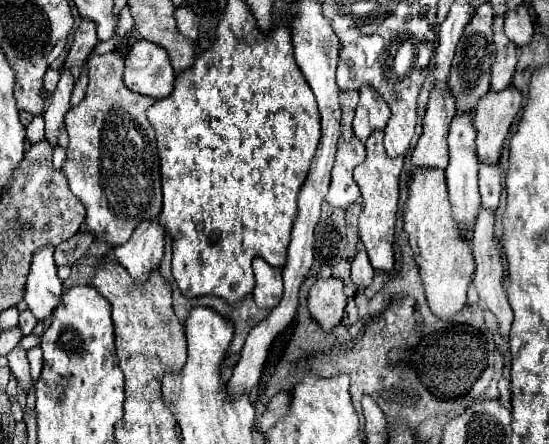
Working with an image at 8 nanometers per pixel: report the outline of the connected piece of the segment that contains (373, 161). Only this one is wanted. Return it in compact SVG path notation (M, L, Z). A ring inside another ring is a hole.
M380 130L372 132L366 140L366 160L354 168L354 180L362 192L362 214L360 214L360 240L370 256L370 264L376 270L388 272L394 268L394 230L396 230L396 214L398 214L398 190L400 190L400 172L402 158L388 158L382 146L384 134Z

